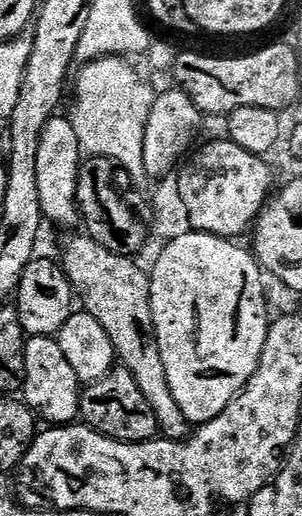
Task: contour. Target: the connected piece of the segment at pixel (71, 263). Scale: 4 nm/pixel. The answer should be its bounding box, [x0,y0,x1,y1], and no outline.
[64,233,190,442]

